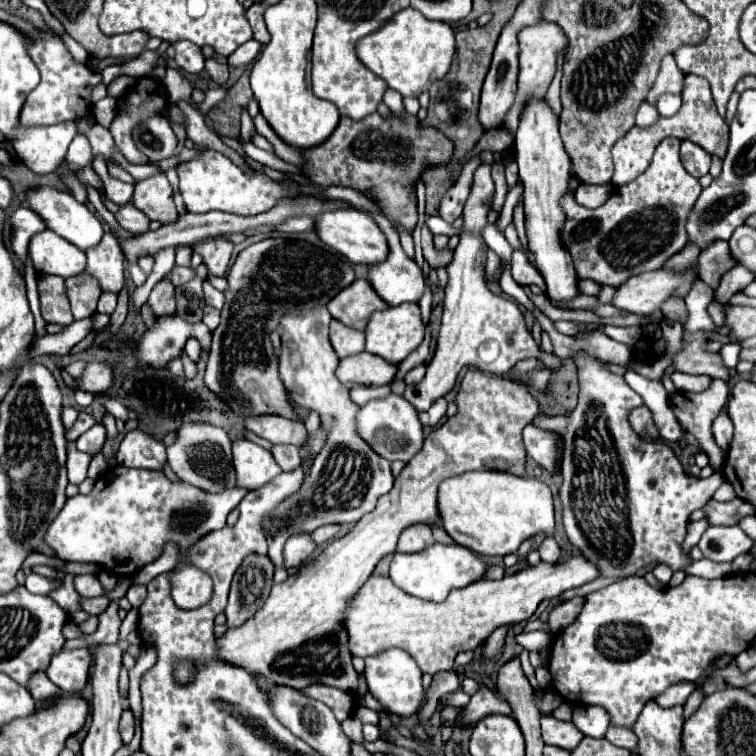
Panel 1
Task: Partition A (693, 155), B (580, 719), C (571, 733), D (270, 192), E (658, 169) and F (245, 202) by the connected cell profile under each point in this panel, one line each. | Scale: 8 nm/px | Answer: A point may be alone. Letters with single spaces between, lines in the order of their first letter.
A
B
C
D F
E

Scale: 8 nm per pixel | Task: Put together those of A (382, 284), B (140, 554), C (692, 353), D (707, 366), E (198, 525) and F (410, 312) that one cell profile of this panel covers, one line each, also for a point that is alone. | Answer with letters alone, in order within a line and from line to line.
A
B E
C D
F

